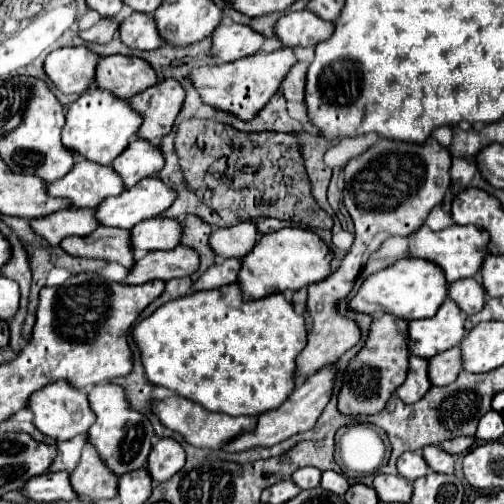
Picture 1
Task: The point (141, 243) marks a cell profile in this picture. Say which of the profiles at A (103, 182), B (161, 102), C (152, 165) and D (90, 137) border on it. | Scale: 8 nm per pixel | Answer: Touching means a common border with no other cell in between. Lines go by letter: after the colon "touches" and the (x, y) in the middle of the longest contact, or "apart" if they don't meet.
A: apart
B: apart
C: apart
D: apart

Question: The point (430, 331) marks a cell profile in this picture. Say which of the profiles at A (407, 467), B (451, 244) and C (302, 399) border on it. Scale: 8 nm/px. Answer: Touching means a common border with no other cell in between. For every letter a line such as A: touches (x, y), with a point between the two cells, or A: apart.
A: apart
B: apart
C: apart

